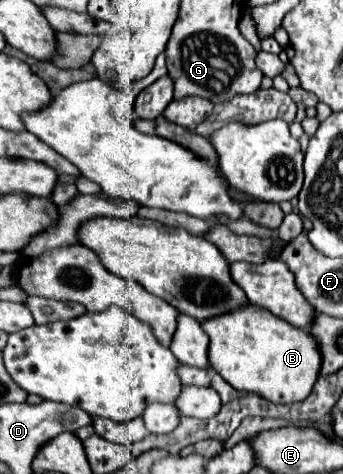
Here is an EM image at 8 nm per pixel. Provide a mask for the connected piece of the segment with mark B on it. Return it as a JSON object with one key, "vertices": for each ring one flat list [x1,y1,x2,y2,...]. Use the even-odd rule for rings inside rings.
{"vertices":[[245,304,245,308,225,316,213,316,213,320,203,322,203,330,209,336,209,366,235,390,255,392,281,404,305,400,313,390,321,368,321,352,307,330,299,330,255,304]]}

